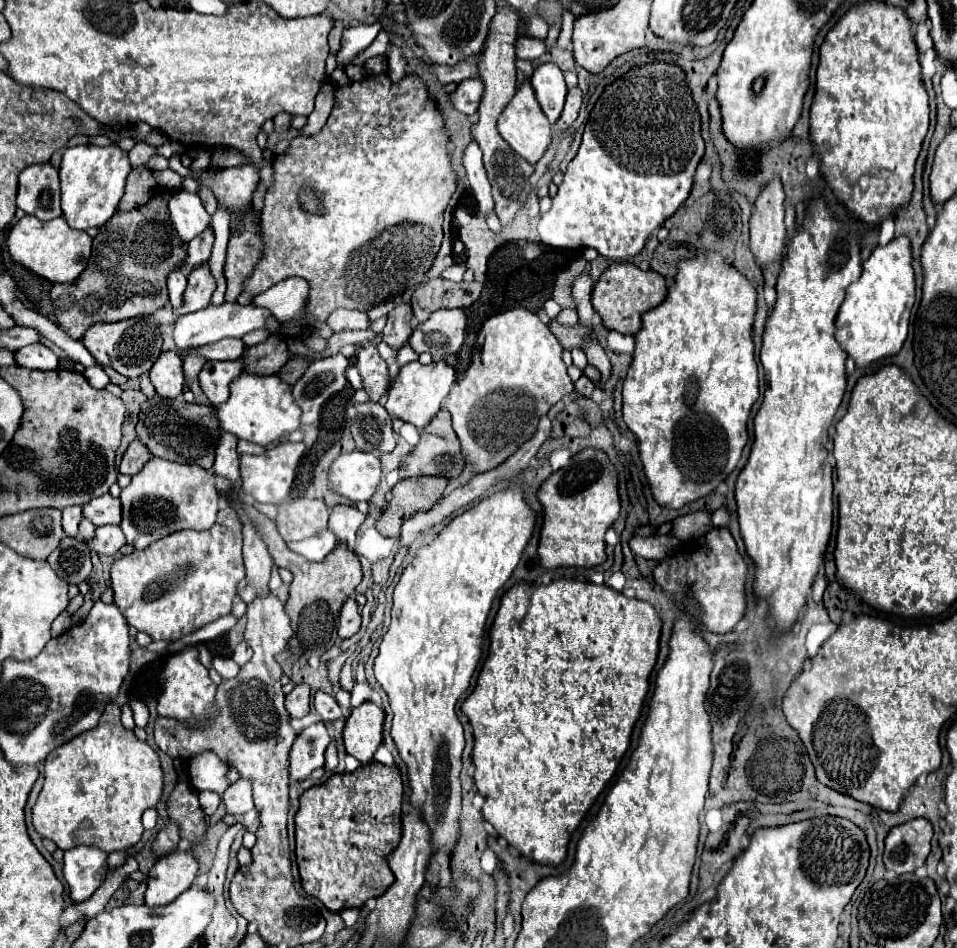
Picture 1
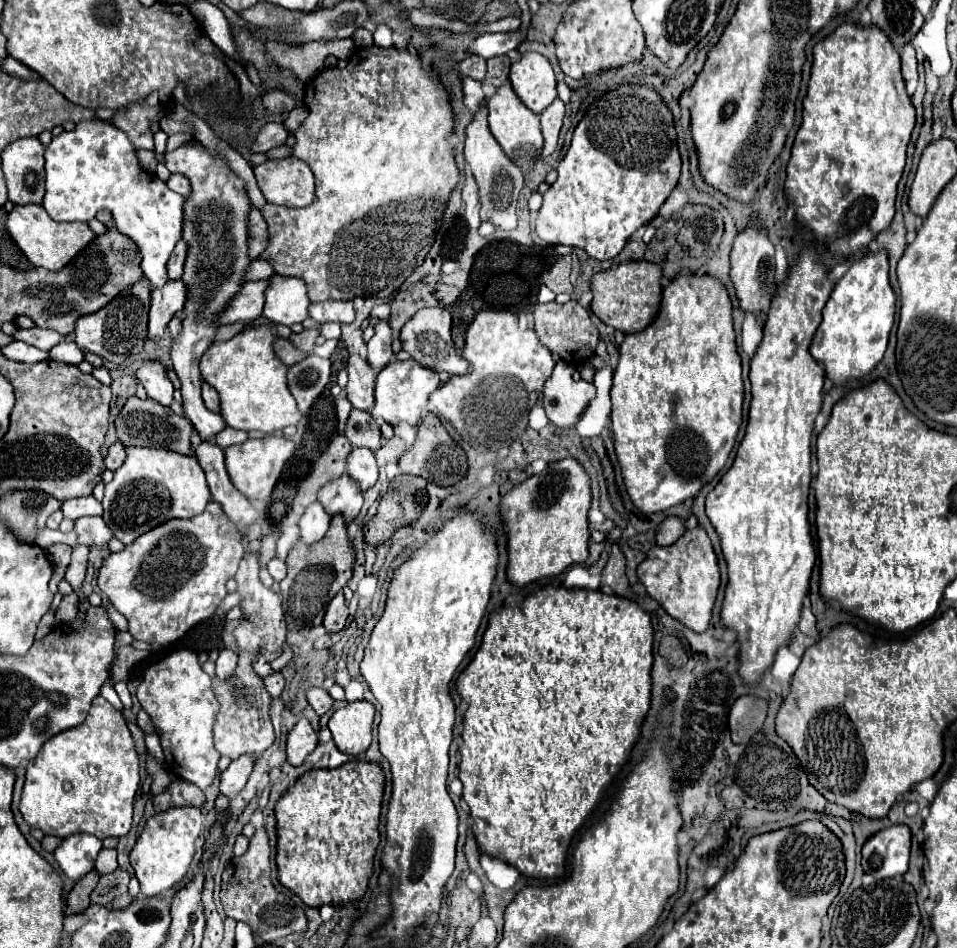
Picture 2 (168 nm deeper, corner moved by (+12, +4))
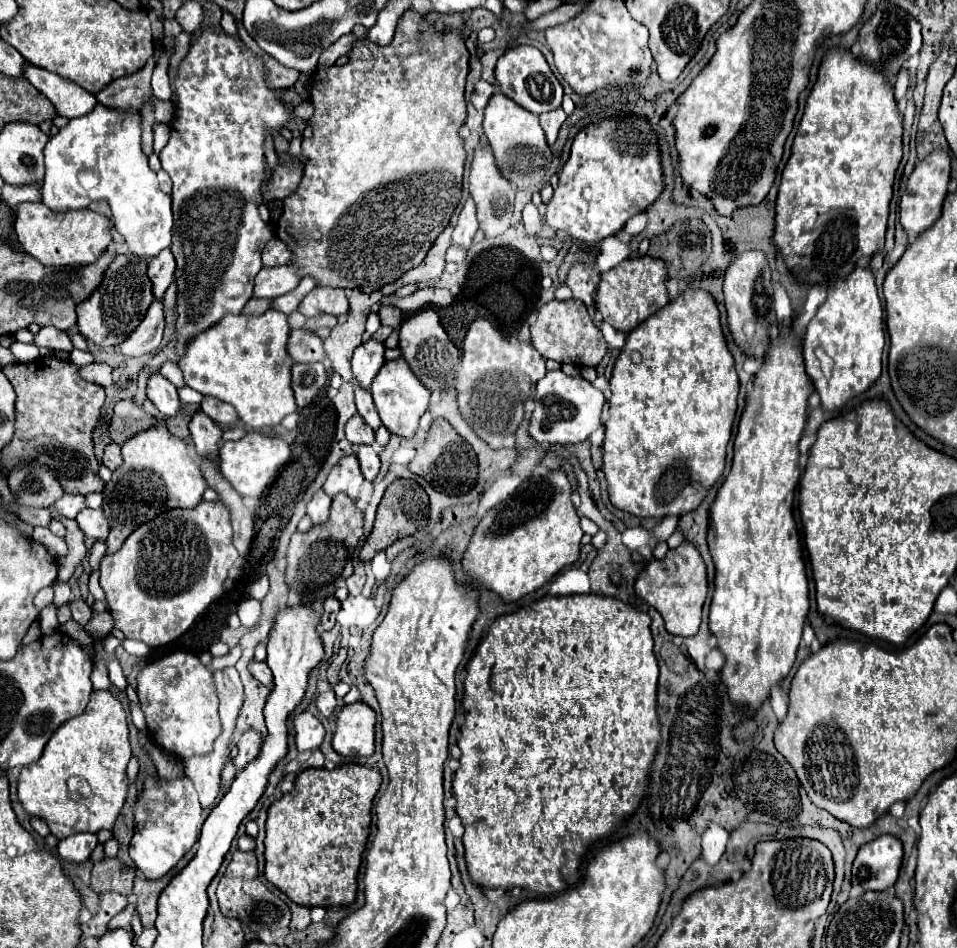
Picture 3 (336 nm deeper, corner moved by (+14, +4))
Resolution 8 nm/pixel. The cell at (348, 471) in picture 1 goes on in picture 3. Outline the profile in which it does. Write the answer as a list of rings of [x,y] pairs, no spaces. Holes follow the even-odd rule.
[[[360,445],[358,451],[356,451],[356,457],[358,457],[364,479],[374,481],[378,471],[380,471],[380,459],[378,459],[376,451],[372,447],[368,447],[368,445]]]

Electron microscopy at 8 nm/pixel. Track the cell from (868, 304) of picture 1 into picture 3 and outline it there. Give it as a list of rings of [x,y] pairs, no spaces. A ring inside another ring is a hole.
[[[856,267],[846,279],[836,281],[828,289],[824,305],[804,333],[804,367],[826,411],[842,407],[880,377],[884,337],[884,309],[874,271],[870,267]]]

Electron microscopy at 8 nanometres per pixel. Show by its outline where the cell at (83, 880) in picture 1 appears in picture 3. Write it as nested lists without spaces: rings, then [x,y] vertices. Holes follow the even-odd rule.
[[[76,833],[76,835],[70,835],[66,839],[62,839],[56,847],[60,859],[64,861],[72,861],[72,863],[84,863],[90,853],[94,851],[94,847],[98,845],[98,839],[96,835],[92,833]]]

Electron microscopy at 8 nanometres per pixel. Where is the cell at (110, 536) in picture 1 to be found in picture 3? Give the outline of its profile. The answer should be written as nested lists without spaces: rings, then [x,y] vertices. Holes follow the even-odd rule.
[[[84,509],[84,511],[80,511],[76,521],[86,537],[92,537],[96,541],[106,541],[110,527],[102,515],[102,509]]]

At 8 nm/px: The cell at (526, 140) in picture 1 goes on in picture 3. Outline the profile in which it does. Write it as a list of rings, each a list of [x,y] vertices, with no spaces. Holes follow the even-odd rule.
[[[496,91],[486,105],[484,133],[486,133],[486,139],[492,147],[492,151],[494,151],[498,169],[516,189],[536,187],[544,179],[544,175],[548,171],[550,147],[546,143],[544,131],[538,123],[538,115],[526,111],[524,107],[514,103],[510,97]]]

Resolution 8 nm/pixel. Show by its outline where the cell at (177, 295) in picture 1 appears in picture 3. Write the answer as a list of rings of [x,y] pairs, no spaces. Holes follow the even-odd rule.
[[[98,103],[92,113],[70,119],[64,129],[60,129],[54,137],[50,137],[44,149],[44,165],[46,165],[46,177],[40,191],[42,191],[42,203],[48,209],[64,213],[72,209],[88,209],[92,201],[108,201],[112,209],[112,223],[116,231],[124,237],[130,253],[142,259],[152,259],[162,249],[172,245],[172,225],[174,225],[172,199],[170,195],[160,191],[156,173],[148,167],[148,157],[140,149],[138,111],[118,111]]]

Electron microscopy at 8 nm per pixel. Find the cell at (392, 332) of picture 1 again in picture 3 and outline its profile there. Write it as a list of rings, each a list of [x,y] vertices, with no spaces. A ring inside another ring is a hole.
[[[368,339],[366,343],[362,343],[352,357],[352,373],[354,379],[358,381],[360,387],[370,389],[372,379],[376,377],[376,373],[380,371],[380,367],[384,365],[384,343],[376,341],[376,339]]]

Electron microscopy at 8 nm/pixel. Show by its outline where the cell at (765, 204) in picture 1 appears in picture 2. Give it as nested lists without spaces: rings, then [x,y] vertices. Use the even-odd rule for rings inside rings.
[[[754,221],[752,227],[736,235],[732,253],[730,253],[730,279],[736,289],[736,297],[740,303],[740,309],[744,313],[766,317],[766,311],[770,307],[772,295],[776,291],[774,283],[774,245],[770,243],[766,231],[762,231],[760,223]]]

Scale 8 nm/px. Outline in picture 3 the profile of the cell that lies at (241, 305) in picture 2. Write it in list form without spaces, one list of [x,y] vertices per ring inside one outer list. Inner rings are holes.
[[[280,265],[262,269],[254,281],[254,299],[274,299],[292,291],[300,283],[300,277],[292,265]]]

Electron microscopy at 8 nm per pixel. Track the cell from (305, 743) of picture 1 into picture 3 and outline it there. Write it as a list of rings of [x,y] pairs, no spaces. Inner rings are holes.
[[[308,711],[294,717],[294,731],[296,731],[296,749],[298,749],[298,753],[318,749],[322,739],[324,739],[322,723]]]

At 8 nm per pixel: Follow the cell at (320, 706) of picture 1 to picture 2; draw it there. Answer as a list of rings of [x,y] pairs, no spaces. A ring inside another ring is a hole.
[[[310,687],[306,691],[306,697],[308,697],[308,703],[312,705],[312,709],[322,717],[332,705],[334,705],[334,699],[328,695],[328,691],[324,691],[322,687]]]

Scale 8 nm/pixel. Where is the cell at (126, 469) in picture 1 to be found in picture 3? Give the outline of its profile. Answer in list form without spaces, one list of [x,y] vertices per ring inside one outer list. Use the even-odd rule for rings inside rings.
[[[110,443],[104,451],[104,461],[102,461],[110,471],[116,471],[122,465],[122,455],[120,455],[120,445]]]

